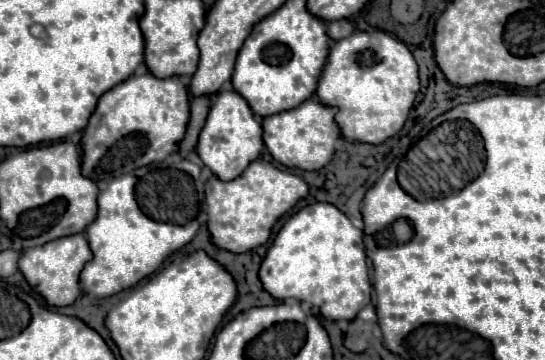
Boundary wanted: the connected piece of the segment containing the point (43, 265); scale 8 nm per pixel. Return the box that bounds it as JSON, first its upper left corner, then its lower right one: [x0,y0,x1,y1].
[18,233,92,307]

